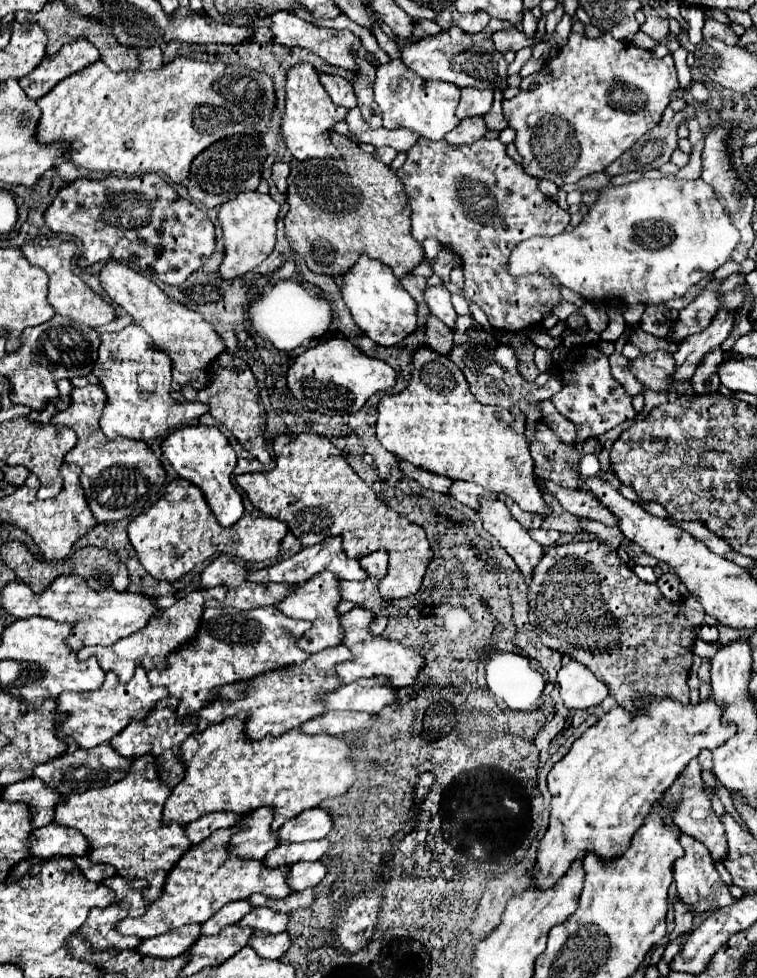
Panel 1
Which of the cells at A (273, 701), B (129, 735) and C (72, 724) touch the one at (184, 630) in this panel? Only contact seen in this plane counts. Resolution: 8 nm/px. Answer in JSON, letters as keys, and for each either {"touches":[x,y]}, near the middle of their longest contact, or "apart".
{"A":"apart","B":"apart","C":{"touches":[133,674]}}

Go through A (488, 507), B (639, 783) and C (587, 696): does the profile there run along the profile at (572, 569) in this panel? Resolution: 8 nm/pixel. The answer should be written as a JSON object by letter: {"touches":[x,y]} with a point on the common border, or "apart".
{"A":{"touches":[538,564]},"B":{"touches":[651,695]},"C":{"touches":[593,674]}}

